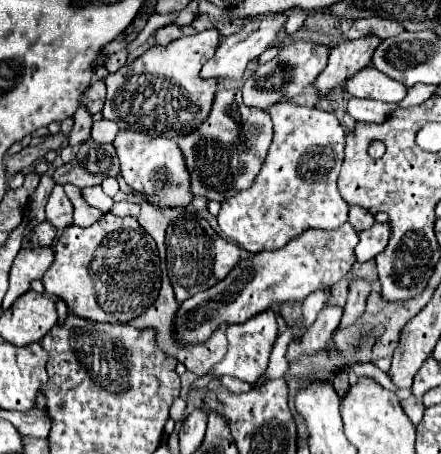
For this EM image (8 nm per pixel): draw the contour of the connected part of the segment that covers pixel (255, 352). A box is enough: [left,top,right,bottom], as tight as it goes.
[193,309,277,387]

